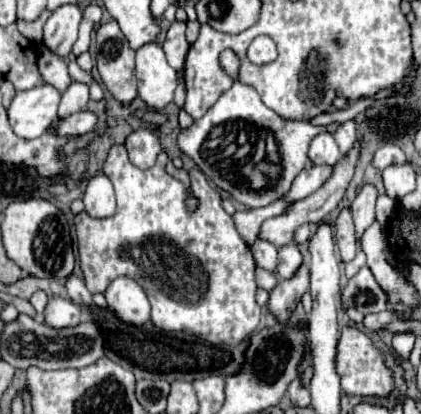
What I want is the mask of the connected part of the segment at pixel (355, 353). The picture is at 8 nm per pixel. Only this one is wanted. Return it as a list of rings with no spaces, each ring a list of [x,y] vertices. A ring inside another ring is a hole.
[[[343,327],[337,343],[337,373],[341,377],[343,395],[355,397],[389,397],[395,391],[393,371],[385,365],[383,353],[373,345],[373,341],[355,327]]]

